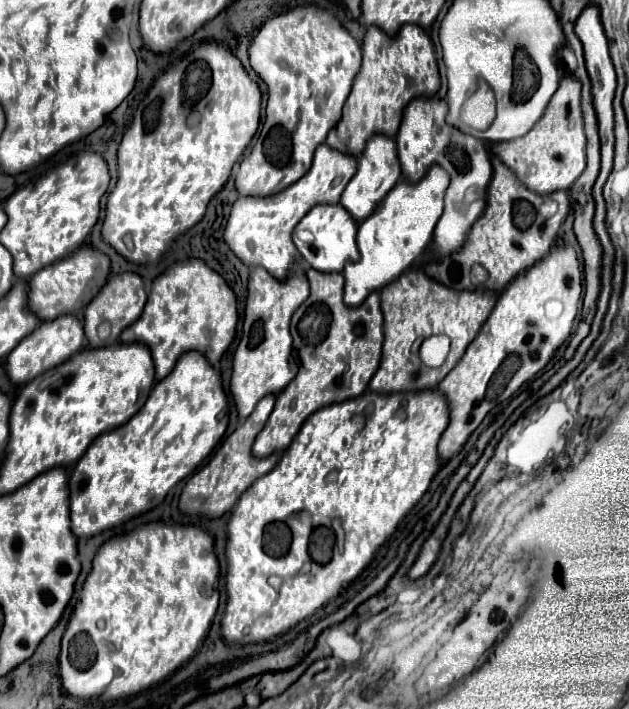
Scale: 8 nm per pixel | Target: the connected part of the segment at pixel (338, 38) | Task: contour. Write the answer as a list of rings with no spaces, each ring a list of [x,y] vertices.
[[[303,4],[259,28],[249,46],[249,62],[267,84],[267,110],[257,142],[239,164],[235,184],[243,196],[269,196],[297,182],[311,168],[315,148],[341,118],[343,102],[361,66],[361,44],[335,14],[317,4]]]

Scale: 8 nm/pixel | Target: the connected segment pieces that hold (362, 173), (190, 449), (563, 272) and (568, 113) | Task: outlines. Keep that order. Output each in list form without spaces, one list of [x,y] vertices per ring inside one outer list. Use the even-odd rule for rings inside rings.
[[[375,134],[367,140],[367,146],[363,150],[363,154],[359,156],[359,166],[355,176],[349,180],[349,184],[345,186],[343,194],[341,194],[341,206],[345,210],[349,210],[353,214],[355,220],[365,220],[365,216],[369,216],[369,212],[375,208],[375,204],[379,204],[383,200],[383,196],[401,180],[401,162],[397,156],[397,144],[395,138],[385,136],[385,134]]]
[[[187,350],[179,356],[171,374],[155,384],[145,406],[123,426],[101,434],[83,454],[83,458],[73,466],[69,476],[69,508],[73,532],[79,538],[91,538],[107,528],[113,528],[139,512],[147,512],[163,502],[167,492],[193,474],[197,466],[207,460],[213,448],[223,438],[229,426],[229,396],[223,388],[221,372],[209,364],[205,356],[197,350]]]
[[[569,244],[553,246],[547,252],[547,256],[543,256],[531,268],[527,268],[527,272],[517,276],[517,280],[507,284],[491,316],[481,326],[475,340],[467,346],[463,358],[437,386],[437,390],[449,398],[451,406],[451,424],[445,430],[445,436],[441,436],[439,444],[443,462],[451,460],[463,448],[467,438],[483,422],[483,418],[489,414],[493,406],[497,406],[501,400],[511,398],[511,394],[519,390],[517,384],[519,386],[525,384],[539,370],[545,368],[545,364],[553,358],[555,350],[569,338],[573,320],[579,312],[581,296],[583,296],[583,274],[579,268],[577,252]],[[509,354],[521,356],[521,368],[509,380],[505,392],[489,400],[485,396],[489,382]]]
[[[565,74],[545,116],[523,136],[509,142],[493,144],[495,156],[499,156],[523,184],[545,196],[555,190],[569,190],[573,182],[585,170],[585,130],[581,112],[581,82],[575,74]]]

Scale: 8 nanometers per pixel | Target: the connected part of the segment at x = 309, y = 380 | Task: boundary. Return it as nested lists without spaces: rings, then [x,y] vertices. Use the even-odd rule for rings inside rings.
[[[309,268],[305,274],[311,282],[311,296],[297,308],[291,320],[291,336],[299,358],[299,372],[287,388],[277,394],[277,404],[253,444],[253,454],[257,458],[287,450],[303,422],[315,410],[361,396],[379,368],[383,344],[383,312],[379,292],[373,292],[359,306],[347,306],[343,302],[343,276],[339,272],[319,272]]]

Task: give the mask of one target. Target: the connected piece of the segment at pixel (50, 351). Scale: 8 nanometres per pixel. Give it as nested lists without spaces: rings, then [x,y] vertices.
[[[63,314],[63,316],[57,316],[55,320],[45,320],[29,336],[25,336],[25,340],[21,340],[21,344],[17,344],[13,352],[9,352],[7,374],[15,384],[25,384],[35,376],[39,376],[41,372],[65,362],[69,356],[81,350],[83,344],[85,344],[85,330],[83,330],[83,322],[77,316]]]

